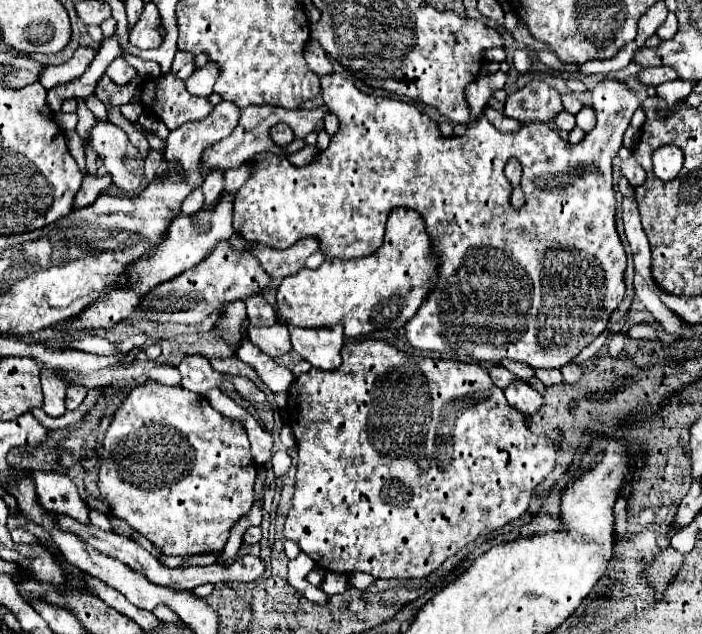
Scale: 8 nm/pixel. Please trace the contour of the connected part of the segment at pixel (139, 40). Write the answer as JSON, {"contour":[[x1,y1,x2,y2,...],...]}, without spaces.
{"contour":[[147,3,143,7,143,13,139,21,131,27,129,33,129,43,137,45,139,49,155,49,161,45,161,35,157,31,159,25,159,11,155,3]]}

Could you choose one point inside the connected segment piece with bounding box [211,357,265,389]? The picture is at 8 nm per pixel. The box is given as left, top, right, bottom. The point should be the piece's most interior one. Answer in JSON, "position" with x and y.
{"position":[231,366]}

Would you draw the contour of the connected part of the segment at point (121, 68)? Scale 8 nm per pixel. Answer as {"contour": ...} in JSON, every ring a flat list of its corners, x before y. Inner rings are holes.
{"contour":[[117,57,117,59,111,61,111,65,107,67,107,75,111,77,113,83,125,85,125,83,129,83,133,77,137,77,137,71,135,71,123,57]]}

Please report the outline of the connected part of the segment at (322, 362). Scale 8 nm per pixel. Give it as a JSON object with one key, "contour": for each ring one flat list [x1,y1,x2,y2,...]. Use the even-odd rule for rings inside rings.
{"contour":[[289,325,293,349,317,369,337,369,341,365,343,329,341,325,329,329,293,329]]}

